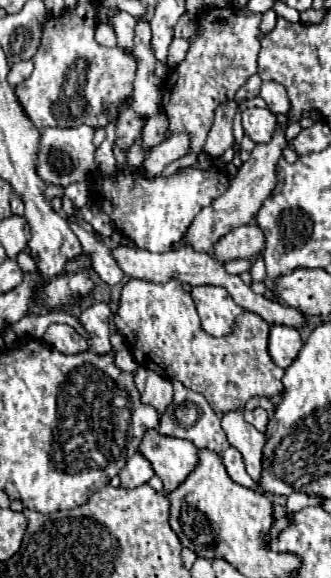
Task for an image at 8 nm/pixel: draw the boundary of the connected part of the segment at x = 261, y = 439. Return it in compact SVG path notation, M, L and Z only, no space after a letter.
M233 410L227 412L223 416L223 430L227 434L227 440L233 448L237 448L243 456L247 474L259 482L259 474L261 474L261 450L265 444L265 434L257 432L249 422L245 422L243 412Z

